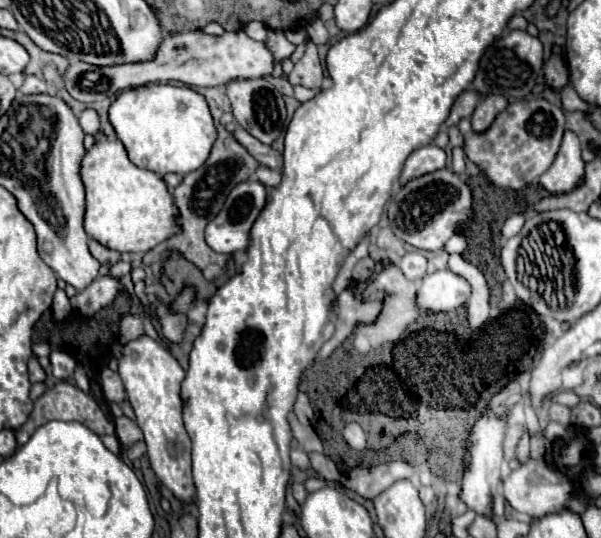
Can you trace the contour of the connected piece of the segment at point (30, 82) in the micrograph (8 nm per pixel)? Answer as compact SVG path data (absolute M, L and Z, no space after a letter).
M26 76L26 78L24 78L24 84L20 86L20 92L22 92L22 94L44 94L44 92L48 92L48 86L44 84L42 78Z

